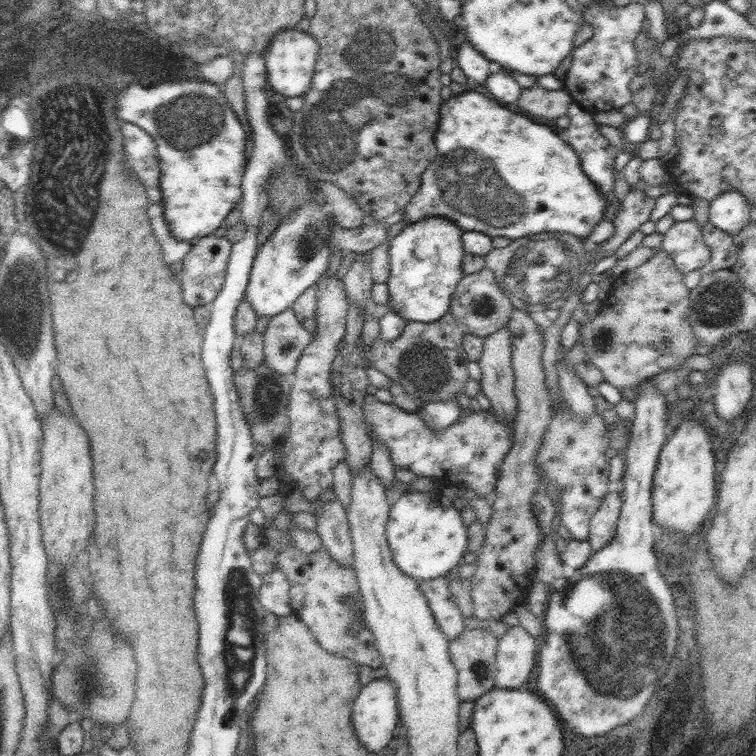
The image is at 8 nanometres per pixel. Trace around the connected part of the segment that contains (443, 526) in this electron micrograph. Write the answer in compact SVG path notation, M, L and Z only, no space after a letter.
M420 491L404 493L389 510L389 519L386 525L386 538L393 554L396 566L408 576L422 580L434 580L437 576L448 574L456 567L460 559L467 553L467 528L463 515L453 505L453 500L442 495L428 495Z

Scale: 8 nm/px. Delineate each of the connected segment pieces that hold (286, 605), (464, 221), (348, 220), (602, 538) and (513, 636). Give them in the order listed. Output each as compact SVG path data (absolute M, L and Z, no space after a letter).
M279 568L268 574L261 575L260 604L266 613L272 613L278 618L292 614L289 588Z
M480 92L454 94L443 102L435 144L437 157L422 174L421 187L405 206L404 225L428 216L445 216L458 223L462 231L483 232L491 238L512 240L526 237L531 241L525 246L522 257L540 263L548 261L565 270L572 251L556 236L570 233L584 241L603 219L606 196L584 173L580 157L563 135L514 112L512 140L512 112Z
M316 181L316 185L333 212L336 224L346 229L353 229L362 224L365 212L356 200L344 192L344 189L337 187L334 183L322 181Z
M616 492L608 493L592 515L589 526L589 543L591 552L604 548L616 532L623 499Z
M522 625L510 627L497 642L495 686L520 688L526 684L536 658L536 640Z

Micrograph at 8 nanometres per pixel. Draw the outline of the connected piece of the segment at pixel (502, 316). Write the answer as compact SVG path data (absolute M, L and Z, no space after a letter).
M484 267L478 272L464 275L453 292L449 313L456 319L456 324L463 334L475 334L486 337L505 326L514 309L511 294L507 293L495 279L494 273Z

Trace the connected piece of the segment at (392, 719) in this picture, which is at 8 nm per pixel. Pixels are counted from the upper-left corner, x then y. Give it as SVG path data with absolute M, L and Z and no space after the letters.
M386 676L374 679L360 690L354 710L352 710L352 722L358 740L364 744L364 748L372 752L380 752L382 748L388 746L388 742L397 736L400 731L399 712L397 707L397 688L391 679Z

